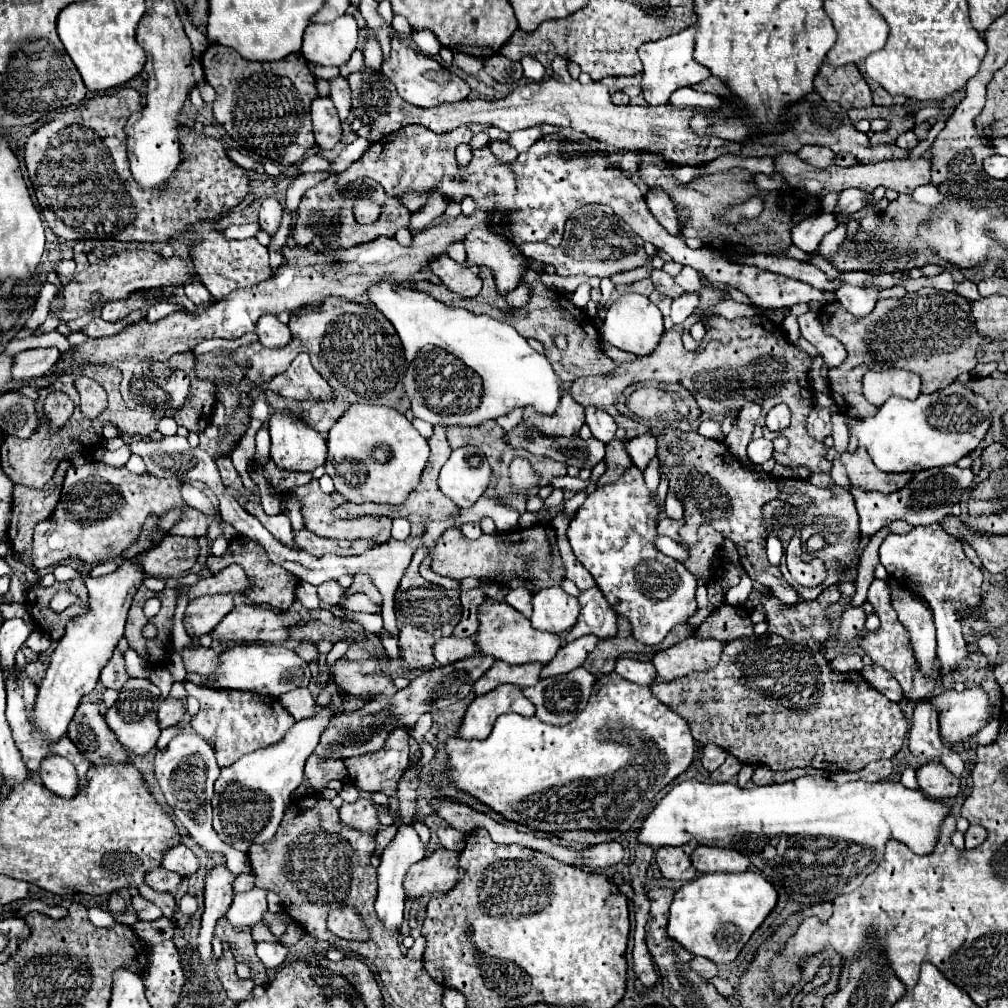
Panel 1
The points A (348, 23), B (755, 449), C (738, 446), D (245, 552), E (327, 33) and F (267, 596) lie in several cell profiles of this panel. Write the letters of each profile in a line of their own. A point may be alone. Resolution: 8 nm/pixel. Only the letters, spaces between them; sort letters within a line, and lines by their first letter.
A E
B
C
D F

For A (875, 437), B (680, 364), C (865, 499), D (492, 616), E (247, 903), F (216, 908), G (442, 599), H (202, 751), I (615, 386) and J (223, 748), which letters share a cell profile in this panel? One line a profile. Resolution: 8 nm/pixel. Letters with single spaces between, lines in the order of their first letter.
A
B I
C
D
E
F
G
H
J

